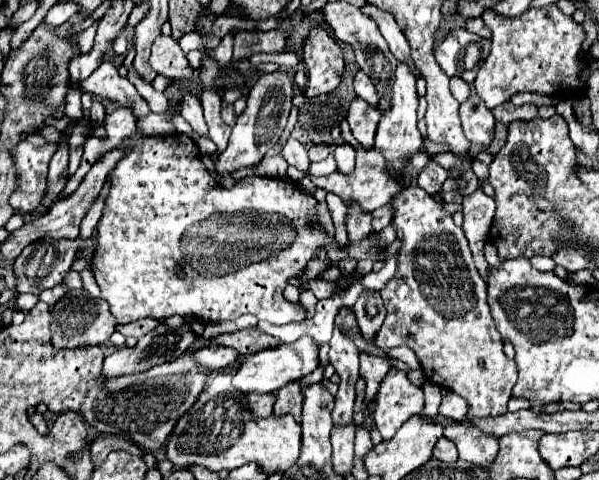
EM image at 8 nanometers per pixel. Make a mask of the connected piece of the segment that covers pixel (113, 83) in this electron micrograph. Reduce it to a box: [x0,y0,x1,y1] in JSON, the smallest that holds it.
[83,60,149,118]

